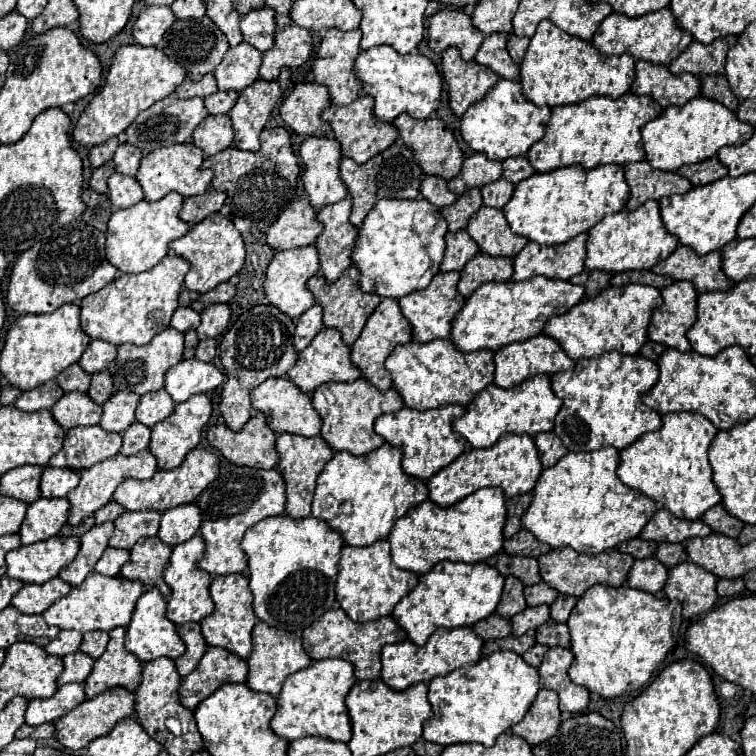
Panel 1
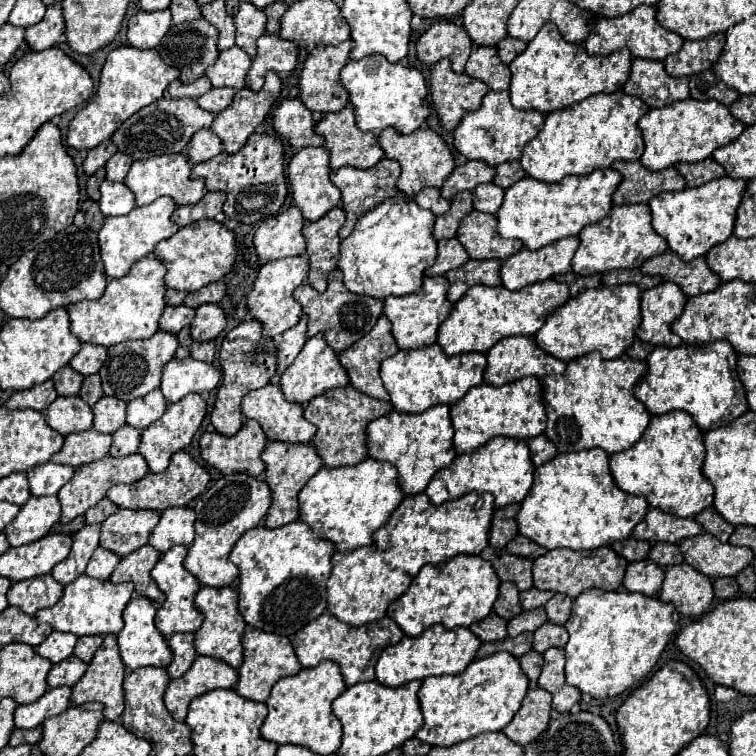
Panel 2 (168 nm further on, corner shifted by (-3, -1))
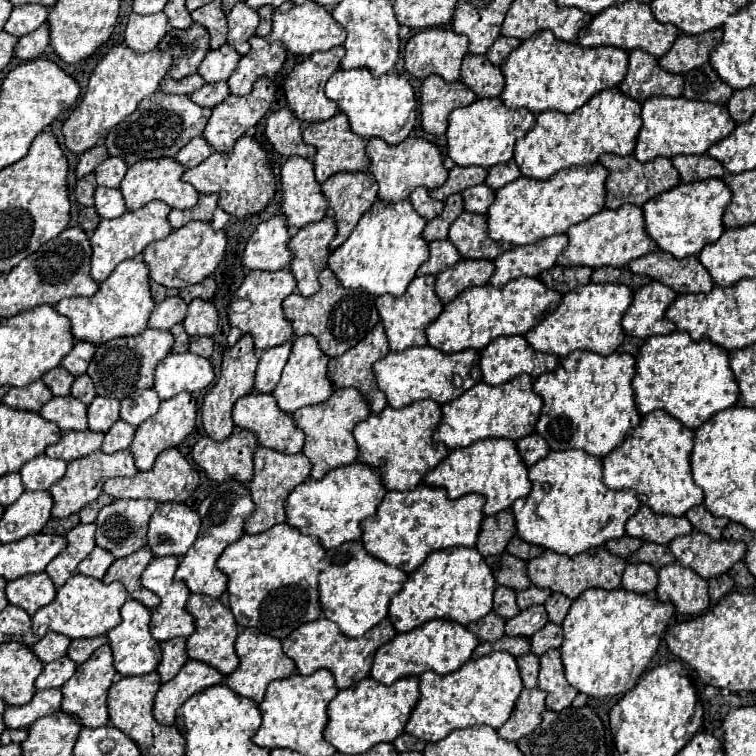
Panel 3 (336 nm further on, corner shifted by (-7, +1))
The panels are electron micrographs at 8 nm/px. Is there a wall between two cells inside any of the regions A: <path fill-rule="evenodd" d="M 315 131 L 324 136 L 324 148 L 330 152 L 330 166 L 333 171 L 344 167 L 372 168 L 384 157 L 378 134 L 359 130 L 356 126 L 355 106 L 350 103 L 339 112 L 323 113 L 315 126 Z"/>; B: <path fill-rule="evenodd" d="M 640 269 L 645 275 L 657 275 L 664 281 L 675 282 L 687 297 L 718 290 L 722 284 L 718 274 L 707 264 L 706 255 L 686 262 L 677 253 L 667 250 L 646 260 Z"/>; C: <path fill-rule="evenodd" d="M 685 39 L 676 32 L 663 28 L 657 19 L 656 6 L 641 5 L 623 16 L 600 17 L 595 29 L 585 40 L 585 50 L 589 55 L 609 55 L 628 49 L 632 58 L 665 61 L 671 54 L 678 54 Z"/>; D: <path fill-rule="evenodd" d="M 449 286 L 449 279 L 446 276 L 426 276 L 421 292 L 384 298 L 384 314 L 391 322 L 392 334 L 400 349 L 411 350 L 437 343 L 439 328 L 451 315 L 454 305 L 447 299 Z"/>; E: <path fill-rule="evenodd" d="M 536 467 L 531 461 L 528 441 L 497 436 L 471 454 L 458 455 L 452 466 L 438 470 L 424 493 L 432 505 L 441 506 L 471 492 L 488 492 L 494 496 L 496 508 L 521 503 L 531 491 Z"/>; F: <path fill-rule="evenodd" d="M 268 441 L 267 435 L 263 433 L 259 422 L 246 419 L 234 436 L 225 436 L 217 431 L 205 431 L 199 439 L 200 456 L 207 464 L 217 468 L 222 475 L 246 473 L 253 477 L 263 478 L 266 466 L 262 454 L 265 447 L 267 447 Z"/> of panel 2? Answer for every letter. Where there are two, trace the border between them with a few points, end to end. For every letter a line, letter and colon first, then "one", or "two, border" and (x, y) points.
A: one
B: one
C: one
D: one
E: one
F: one

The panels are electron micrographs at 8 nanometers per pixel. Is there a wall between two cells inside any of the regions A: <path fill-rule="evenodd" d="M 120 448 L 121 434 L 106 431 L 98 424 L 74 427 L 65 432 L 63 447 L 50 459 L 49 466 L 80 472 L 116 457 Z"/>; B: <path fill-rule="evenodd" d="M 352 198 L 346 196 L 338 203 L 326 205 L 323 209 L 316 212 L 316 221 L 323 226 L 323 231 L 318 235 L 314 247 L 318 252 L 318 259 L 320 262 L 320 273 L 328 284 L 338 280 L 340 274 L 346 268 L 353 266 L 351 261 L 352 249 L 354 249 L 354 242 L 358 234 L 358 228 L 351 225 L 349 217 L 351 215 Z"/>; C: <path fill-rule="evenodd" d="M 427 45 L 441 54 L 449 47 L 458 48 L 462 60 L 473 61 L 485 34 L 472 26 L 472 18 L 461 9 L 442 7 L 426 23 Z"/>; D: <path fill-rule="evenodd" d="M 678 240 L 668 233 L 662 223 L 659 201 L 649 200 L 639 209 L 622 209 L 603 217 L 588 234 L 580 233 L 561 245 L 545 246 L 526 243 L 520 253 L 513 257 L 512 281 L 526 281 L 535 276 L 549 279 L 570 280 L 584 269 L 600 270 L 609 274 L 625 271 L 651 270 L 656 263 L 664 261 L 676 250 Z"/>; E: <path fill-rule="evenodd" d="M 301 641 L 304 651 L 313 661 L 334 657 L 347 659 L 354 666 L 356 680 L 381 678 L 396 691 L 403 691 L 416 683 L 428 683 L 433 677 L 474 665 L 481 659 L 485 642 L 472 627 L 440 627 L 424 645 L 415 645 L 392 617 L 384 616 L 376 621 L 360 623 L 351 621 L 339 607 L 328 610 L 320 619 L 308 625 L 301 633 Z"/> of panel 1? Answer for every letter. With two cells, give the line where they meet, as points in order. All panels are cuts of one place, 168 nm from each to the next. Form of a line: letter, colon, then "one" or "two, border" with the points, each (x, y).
A: one
B: one
C: one
D: two, border (587, 234), (585, 240), (585, 259), (583, 262), (585, 268)
E: two, border (407, 640), (391, 642), (381, 649), (379, 655), (381, 677)

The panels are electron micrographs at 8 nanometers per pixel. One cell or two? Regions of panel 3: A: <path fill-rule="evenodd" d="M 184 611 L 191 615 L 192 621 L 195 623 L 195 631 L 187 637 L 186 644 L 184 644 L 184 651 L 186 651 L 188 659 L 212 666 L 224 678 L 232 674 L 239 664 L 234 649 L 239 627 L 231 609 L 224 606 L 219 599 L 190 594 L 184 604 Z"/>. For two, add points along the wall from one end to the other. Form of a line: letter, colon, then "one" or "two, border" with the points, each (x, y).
A: one

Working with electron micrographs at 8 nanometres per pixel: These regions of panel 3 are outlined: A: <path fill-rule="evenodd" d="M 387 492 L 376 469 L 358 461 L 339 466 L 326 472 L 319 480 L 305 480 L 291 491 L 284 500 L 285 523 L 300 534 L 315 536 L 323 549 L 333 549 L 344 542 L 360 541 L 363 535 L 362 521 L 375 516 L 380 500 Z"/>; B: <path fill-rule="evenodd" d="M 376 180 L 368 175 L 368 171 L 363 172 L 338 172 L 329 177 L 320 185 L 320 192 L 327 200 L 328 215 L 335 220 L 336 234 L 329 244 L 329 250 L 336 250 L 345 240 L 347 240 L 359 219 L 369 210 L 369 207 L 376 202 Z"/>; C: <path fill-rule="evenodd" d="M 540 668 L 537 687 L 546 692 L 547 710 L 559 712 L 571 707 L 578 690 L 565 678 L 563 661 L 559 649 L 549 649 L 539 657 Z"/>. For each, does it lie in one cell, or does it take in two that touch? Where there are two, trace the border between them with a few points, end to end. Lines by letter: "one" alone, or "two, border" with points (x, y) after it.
A: one
B: one
C: one

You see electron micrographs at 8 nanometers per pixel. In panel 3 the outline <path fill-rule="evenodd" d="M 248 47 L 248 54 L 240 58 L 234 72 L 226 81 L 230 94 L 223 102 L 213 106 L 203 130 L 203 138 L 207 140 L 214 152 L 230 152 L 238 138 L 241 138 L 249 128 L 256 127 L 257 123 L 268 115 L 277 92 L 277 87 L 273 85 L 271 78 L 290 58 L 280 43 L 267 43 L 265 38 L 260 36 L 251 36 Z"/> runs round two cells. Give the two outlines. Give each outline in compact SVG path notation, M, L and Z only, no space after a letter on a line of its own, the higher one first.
M251 36L248 47L248 54L240 58L234 72L226 81L234 96L250 94L258 78L274 77L290 58L280 43L267 43L260 36Z
M261 77L253 84L250 94L245 96L228 94L223 102L216 104L211 109L211 115L208 117L207 125L202 134L204 140L207 140L214 152L230 152L238 138L241 138L249 128L256 127L257 123L268 115L276 92L277 87L273 85L272 79Z

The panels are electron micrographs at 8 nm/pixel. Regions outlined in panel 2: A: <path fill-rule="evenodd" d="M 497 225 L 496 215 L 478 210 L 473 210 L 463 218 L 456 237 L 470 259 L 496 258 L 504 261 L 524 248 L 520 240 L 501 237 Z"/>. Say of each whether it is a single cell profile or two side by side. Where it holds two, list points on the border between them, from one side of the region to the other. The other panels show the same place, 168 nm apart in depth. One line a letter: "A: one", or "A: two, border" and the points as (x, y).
A: one

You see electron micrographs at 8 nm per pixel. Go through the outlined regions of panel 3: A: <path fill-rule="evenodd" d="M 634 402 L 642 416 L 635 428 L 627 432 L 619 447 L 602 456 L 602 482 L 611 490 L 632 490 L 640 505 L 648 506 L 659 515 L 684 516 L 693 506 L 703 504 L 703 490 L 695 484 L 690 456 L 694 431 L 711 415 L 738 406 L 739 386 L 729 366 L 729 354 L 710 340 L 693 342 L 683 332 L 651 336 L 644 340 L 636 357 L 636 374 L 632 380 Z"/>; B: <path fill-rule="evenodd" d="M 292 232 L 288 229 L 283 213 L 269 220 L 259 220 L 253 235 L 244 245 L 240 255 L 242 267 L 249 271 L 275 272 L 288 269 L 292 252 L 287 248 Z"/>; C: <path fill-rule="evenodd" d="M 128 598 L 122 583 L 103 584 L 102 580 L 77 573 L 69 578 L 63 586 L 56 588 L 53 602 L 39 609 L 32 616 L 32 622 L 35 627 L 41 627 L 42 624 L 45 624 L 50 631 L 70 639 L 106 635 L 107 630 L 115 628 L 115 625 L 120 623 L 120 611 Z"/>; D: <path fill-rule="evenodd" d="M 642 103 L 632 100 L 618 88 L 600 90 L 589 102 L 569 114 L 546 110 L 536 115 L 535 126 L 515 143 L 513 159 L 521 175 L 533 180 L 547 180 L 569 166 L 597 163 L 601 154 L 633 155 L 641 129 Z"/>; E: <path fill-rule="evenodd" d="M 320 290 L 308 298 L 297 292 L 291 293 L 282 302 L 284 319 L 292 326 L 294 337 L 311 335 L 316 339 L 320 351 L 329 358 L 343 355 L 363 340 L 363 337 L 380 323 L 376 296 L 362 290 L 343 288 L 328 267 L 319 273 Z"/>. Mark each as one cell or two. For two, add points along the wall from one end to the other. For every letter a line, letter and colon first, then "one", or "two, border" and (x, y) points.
A: two, border (642, 417), (649, 411), (662, 409), (693, 431)
B: one
C: one
D: one
E: one

